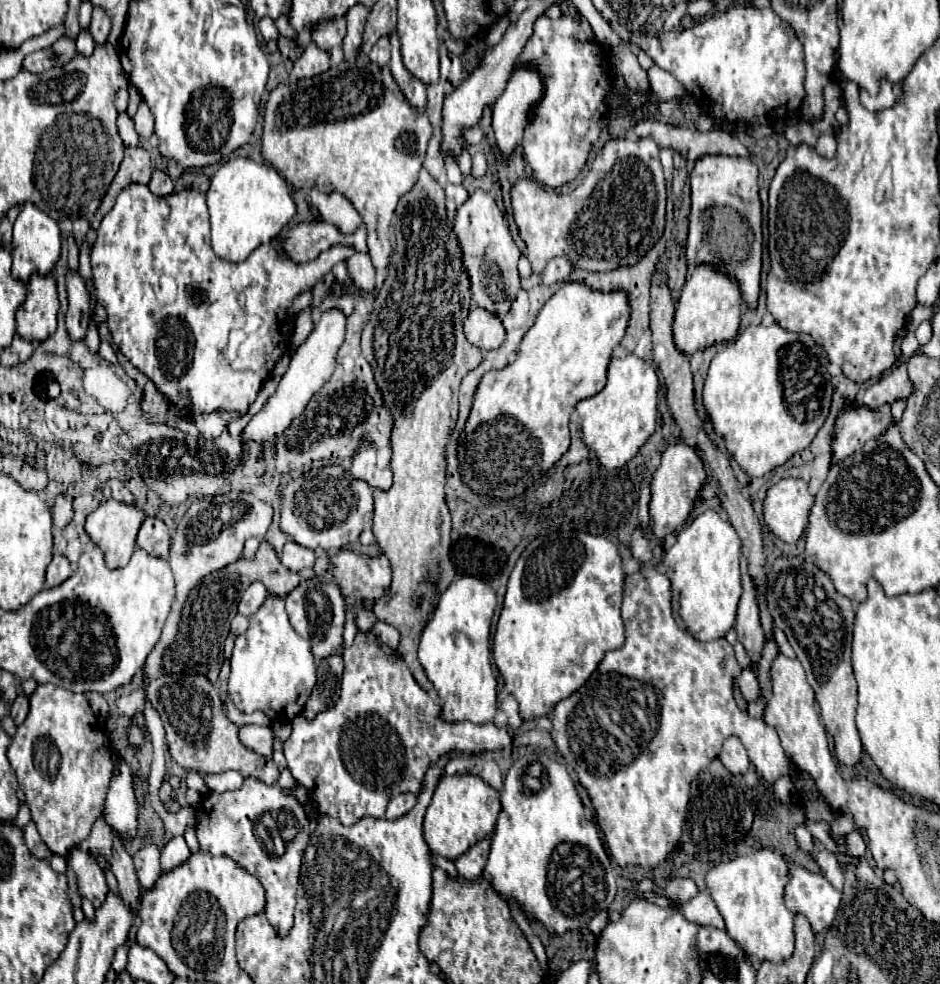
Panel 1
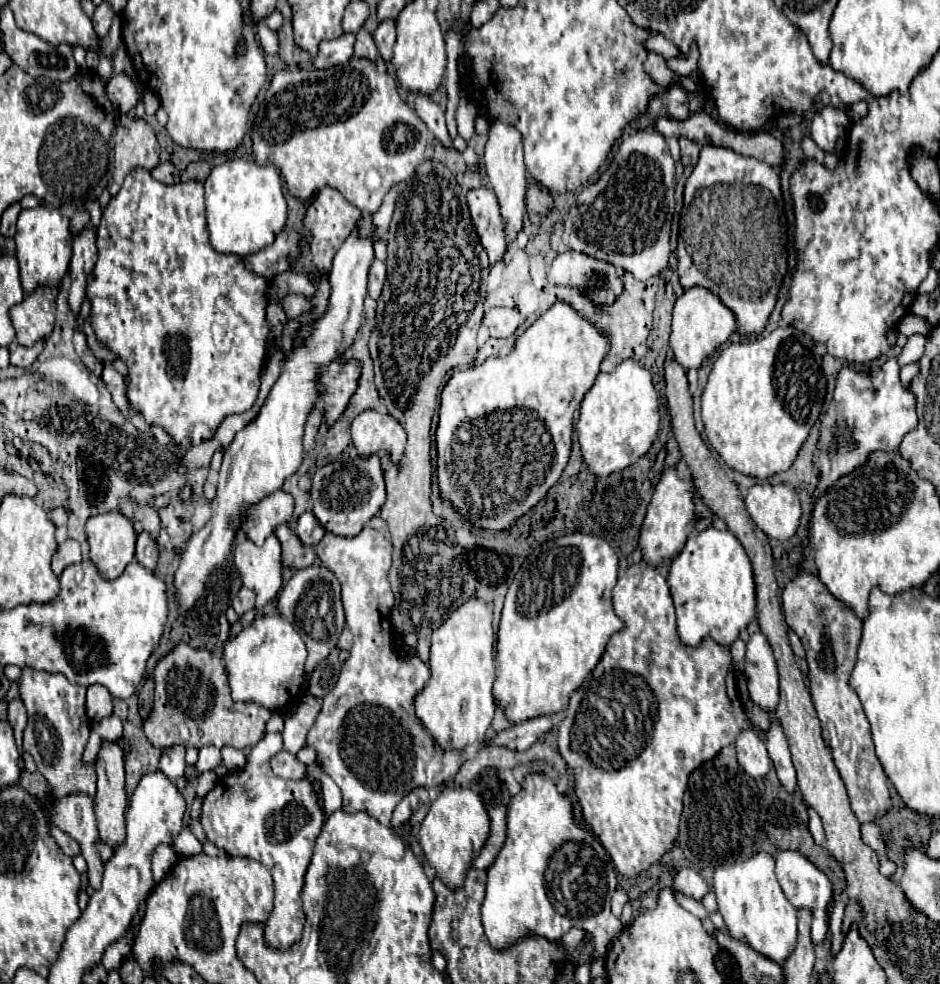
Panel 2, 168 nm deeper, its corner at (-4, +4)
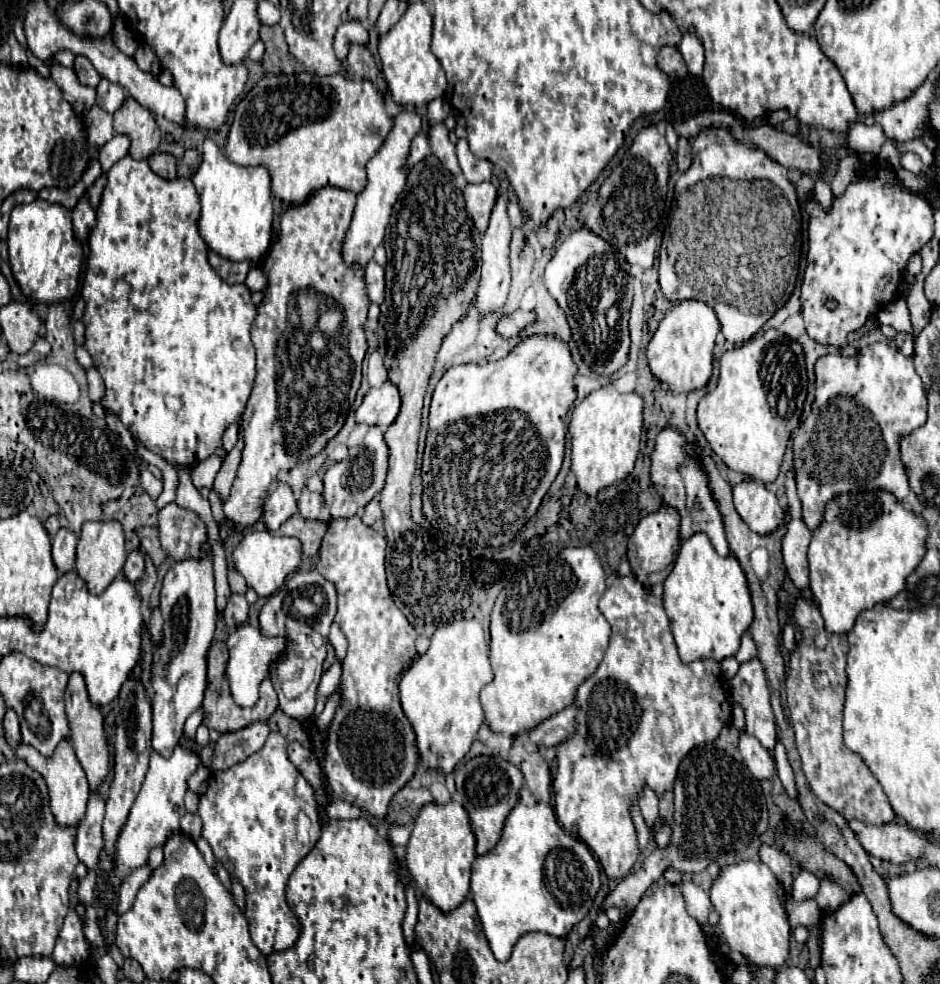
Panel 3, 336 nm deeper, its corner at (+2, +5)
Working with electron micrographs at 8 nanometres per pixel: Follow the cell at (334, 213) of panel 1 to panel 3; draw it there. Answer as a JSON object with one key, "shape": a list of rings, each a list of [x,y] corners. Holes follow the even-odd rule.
{"shape":[[[321,188],[317,190],[307,202],[299,204],[299,206],[289,206],[283,216],[281,216],[281,232],[277,242],[271,246],[271,252],[263,264],[263,274],[267,276],[267,288],[263,290],[263,300],[257,306],[257,318],[253,322],[251,328],[251,340],[253,346],[257,350],[257,378],[253,384],[253,392],[249,396],[249,402],[241,414],[241,426],[243,426],[243,456],[241,456],[241,464],[237,470],[237,478],[233,482],[231,488],[231,496],[223,502],[223,512],[227,516],[229,522],[233,522],[233,530],[235,532],[243,532],[249,526],[253,526],[255,522],[261,520],[261,512],[263,512],[263,502],[269,496],[269,486],[271,482],[277,478],[277,474],[281,470],[291,470],[293,466],[311,460],[313,456],[317,456],[331,438],[337,436],[337,432],[343,428],[345,418],[351,410],[351,404],[355,402],[355,394],[359,390],[361,384],[361,364],[363,364],[363,356],[367,352],[367,336],[365,336],[365,320],[367,320],[367,308],[369,308],[369,296],[365,292],[365,270],[357,264],[345,264],[343,262],[343,240],[345,240],[345,232],[349,228],[349,222],[353,218],[353,208],[355,208],[355,192],[343,190],[343,188]]]}

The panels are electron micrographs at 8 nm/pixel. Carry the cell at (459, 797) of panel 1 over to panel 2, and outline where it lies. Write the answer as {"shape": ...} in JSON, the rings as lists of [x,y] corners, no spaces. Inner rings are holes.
{"shape":[[[441,787],[439,797],[431,803],[427,817],[419,829],[419,841],[425,851],[429,865],[435,867],[437,877],[451,889],[463,885],[463,877],[471,867],[473,859],[485,845],[489,837],[491,821],[487,817],[487,809],[483,799],[473,789],[463,787]]]}

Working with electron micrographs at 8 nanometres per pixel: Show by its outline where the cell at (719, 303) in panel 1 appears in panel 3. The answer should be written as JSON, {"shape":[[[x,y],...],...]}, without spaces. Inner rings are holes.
{"shape":[[[697,300],[673,304],[647,346],[647,358],[653,376],[667,384],[673,394],[693,392],[707,386],[713,376],[713,346],[719,328],[719,320],[707,304]]]}

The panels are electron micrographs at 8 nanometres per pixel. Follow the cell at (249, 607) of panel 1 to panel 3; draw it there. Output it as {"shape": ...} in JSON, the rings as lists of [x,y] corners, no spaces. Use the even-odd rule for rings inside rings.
{"shape":[[[231,594],[231,598],[227,600],[227,606],[225,606],[225,624],[229,628],[235,628],[239,624],[243,624],[247,620],[247,610],[249,610],[249,604],[245,600],[243,594]]]}

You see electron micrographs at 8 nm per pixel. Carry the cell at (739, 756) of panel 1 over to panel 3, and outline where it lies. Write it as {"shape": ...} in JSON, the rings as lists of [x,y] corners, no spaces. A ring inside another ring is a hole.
{"shape":[[[741,734],[741,740],[739,740],[739,750],[743,754],[743,760],[747,764],[747,768],[751,770],[751,774],[759,780],[763,778],[771,778],[775,774],[775,762],[773,762],[773,756],[767,748],[761,746],[761,742],[753,736],[747,736],[747,734]]]}

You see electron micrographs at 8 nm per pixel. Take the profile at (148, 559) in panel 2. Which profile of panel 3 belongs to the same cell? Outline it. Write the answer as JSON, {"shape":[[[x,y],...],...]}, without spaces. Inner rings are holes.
{"shape":[[[131,550],[129,556],[127,556],[127,562],[123,566],[123,576],[127,580],[133,580],[133,584],[135,584],[135,582],[141,580],[143,570],[145,570],[145,560],[143,560],[141,552],[139,550]]]}

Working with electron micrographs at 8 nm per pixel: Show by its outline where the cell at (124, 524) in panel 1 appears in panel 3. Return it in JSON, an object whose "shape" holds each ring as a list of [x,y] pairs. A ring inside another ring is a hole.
{"shape":[[[85,522],[79,544],[77,544],[77,560],[75,560],[75,572],[85,580],[89,592],[101,594],[117,576],[121,576],[123,564],[127,558],[125,548],[125,534],[121,524],[117,522]]]}

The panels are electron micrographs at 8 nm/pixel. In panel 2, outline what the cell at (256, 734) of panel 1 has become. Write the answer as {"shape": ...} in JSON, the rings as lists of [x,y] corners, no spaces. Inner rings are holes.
{"shape":[[[267,733],[263,741],[259,741],[259,745],[255,749],[249,751],[249,763],[243,771],[231,773],[223,779],[221,783],[221,795],[217,799],[211,799],[211,793],[203,799],[203,813],[201,813],[201,825],[203,831],[207,835],[207,839],[223,849],[229,855],[243,855],[249,859],[255,859],[259,863],[263,863],[273,881],[275,881],[275,909],[271,913],[271,917],[267,919],[267,927],[265,927],[265,939],[269,945],[279,947],[279,949],[287,949],[289,945],[297,943],[301,937],[301,929],[305,925],[305,915],[303,915],[303,903],[301,903],[301,891],[303,891],[303,877],[307,871],[307,865],[311,861],[311,853],[313,853],[313,845],[315,839],[323,827],[325,815],[319,809],[313,785],[309,781],[287,781],[277,777],[271,767],[269,767],[269,759],[281,751],[281,735],[279,733]]]}

